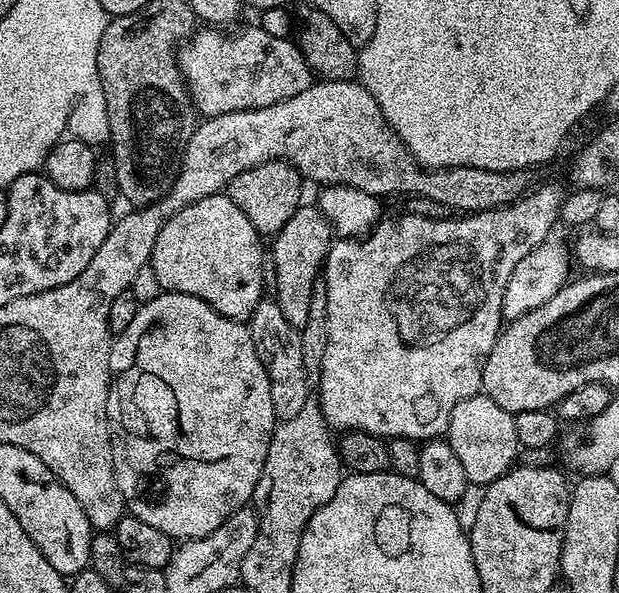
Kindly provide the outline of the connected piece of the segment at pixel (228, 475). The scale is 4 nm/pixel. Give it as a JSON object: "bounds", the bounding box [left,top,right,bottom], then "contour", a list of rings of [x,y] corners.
{"bounds":[108,292,278,540],"contour":[[[161,292],[154,300],[143,303],[134,320],[130,320],[130,324],[126,324],[126,328],[115,335],[110,352],[110,368],[112,383],[108,389],[108,425],[118,447],[118,453],[114,458],[116,480],[125,487],[148,477],[161,478],[164,481],[164,495],[161,498],[156,498],[153,502],[148,498],[140,498],[137,502],[127,503],[126,510],[131,517],[158,528],[158,532],[166,532],[170,539],[185,540],[210,535],[231,514],[245,509],[253,501],[278,419],[274,412],[274,400],[270,400],[270,376],[258,356],[252,331],[245,323],[222,316],[214,308],[210,308],[206,300],[198,300],[198,296]]]}

